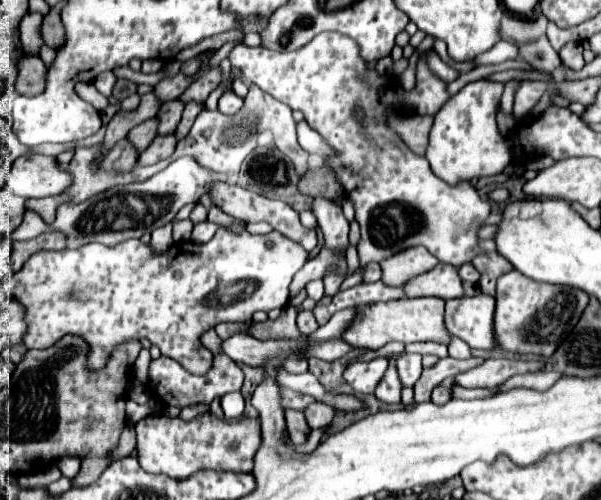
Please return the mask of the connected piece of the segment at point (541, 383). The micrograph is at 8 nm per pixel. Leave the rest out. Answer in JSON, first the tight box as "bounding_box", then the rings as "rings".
{"bounding_box":[500,372,560,390],"rings":[[[536,372],[536,374],[516,374],[502,384],[500,390],[526,386],[526,388],[550,388],[560,378],[558,372]]]}

